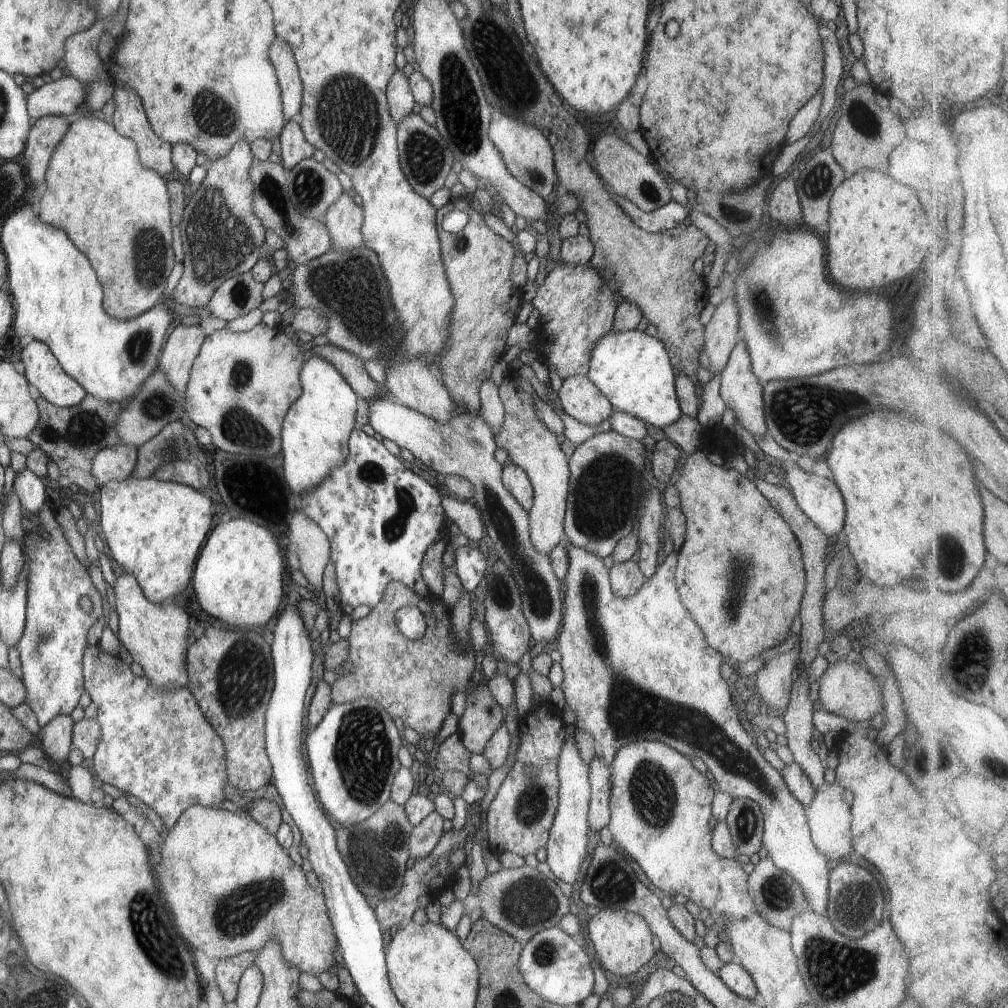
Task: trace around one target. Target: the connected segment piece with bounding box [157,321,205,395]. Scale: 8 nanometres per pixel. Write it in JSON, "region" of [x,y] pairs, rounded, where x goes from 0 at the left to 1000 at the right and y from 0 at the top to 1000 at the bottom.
{"region":[[[175,318],[161,341],[156,365],[160,366],[173,386],[181,392],[188,374],[188,365],[203,332],[196,321],[184,323]]]}

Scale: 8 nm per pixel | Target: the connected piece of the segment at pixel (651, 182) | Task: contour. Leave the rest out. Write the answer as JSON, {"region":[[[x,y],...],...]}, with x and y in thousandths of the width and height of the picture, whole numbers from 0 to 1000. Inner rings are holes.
{"region":[[[599,134],[593,137],[588,147],[584,149],[583,157],[588,169],[592,171],[607,193],[624,198],[632,206],[647,209],[666,198],[662,181],[646,163],[645,158],[636,155],[622,140],[611,134]]]}

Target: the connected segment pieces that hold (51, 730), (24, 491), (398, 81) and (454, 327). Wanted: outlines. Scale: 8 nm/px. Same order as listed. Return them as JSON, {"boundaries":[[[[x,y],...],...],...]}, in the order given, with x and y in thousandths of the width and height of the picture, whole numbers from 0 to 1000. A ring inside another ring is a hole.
{"boundaries":[[[[57,709],[41,721],[40,740],[48,758],[65,754],[70,743],[71,718],[68,709]]],[[[26,462],[22,464],[18,471],[14,472],[12,484],[15,492],[19,495],[20,502],[28,509],[36,510],[38,504],[46,495],[43,492],[45,490],[43,478]]],[[[398,69],[392,70],[383,85],[383,100],[388,117],[392,123],[414,107],[409,96],[405,79],[402,78]]],[[[460,195],[446,196],[440,204],[434,207],[432,220],[433,231],[437,240],[437,252],[440,262],[440,270],[446,284],[449,304],[446,310],[442,341],[437,348],[437,351],[431,356],[430,366],[436,372],[437,378],[444,387],[445,393],[447,397],[450,397],[452,403],[453,401],[458,401],[462,407],[460,410],[472,411],[476,407],[476,395],[474,392],[476,381],[486,375],[489,361],[502,348],[502,331],[505,324],[510,320],[512,288],[508,286],[505,280],[510,246],[506,240],[489,231],[471,209],[466,209]],[[449,207],[464,210],[463,221],[458,229],[451,232],[439,229],[437,225],[439,213]]]]}

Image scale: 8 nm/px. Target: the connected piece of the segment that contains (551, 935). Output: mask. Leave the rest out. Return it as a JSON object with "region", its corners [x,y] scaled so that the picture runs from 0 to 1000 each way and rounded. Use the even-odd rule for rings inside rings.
{"region":[[[553,919],[533,925],[519,936],[514,950],[513,960],[519,974],[538,991],[554,997],[574,997],[588,980],[586,953],[576,939],[572,930],[564,929]]]}

